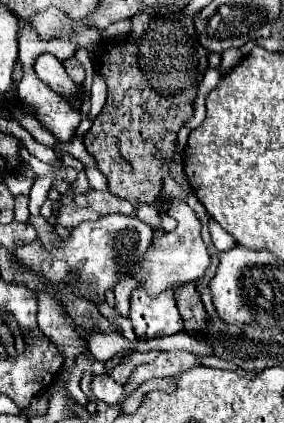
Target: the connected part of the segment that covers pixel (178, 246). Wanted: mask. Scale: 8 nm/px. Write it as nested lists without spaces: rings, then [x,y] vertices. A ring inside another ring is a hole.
[[[181,203],[181,205],[171,205],[167,213],[173,219],[177,219],[177,229],[163,235],[159,241],[155,241],[147,249],[145,257],[133,269],[133,275],[139,275],[145,279],[141,287],[151,295],[159,295],[161,291],[165,291],[167,287],[173,287],[175,283],[185,283],[185,281],[195,283],[211,267],[211,255],[207,245],[201,239],[201,221],[197,219],[195,211],[187,203]]]

